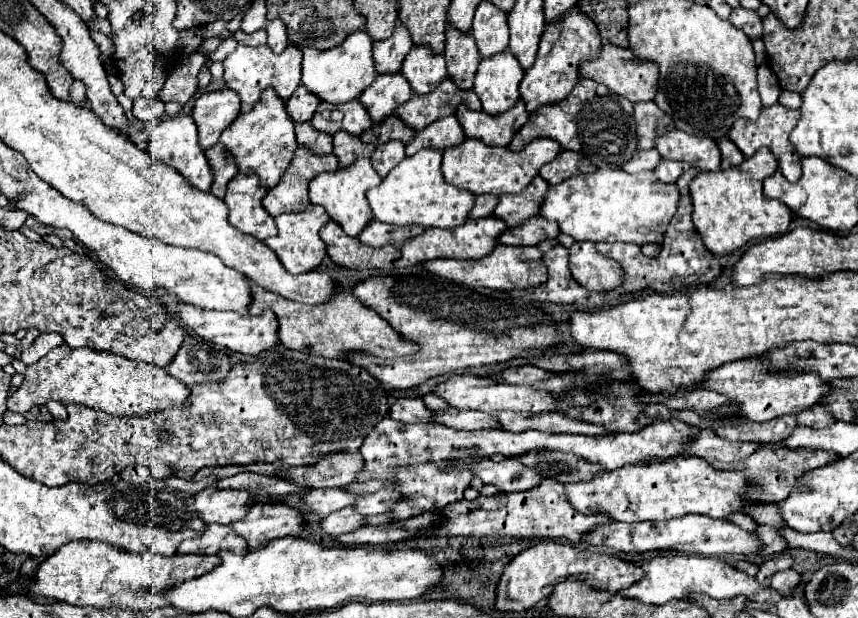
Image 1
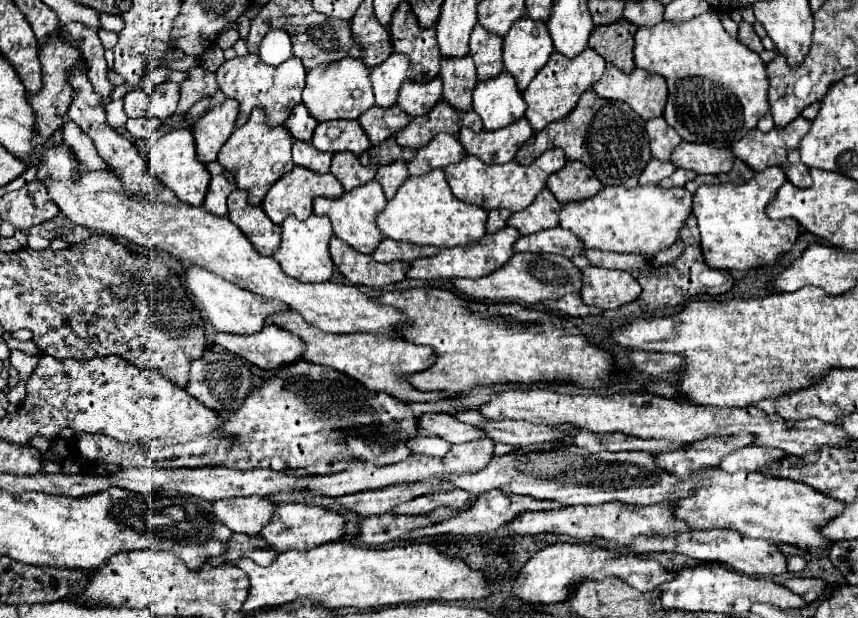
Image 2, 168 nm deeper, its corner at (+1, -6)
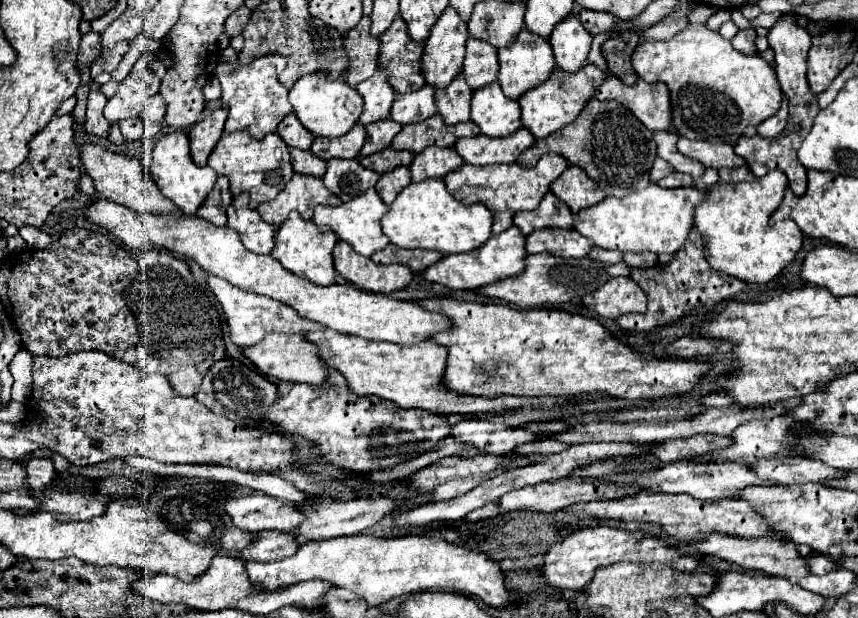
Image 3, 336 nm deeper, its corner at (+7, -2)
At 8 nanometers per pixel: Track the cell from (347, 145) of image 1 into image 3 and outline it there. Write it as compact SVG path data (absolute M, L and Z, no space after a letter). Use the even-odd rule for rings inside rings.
M335 159L327 161L327 173L323 175L325 187L335 193L341 201L351 201L379 179L379 173L359 165L357 159Z

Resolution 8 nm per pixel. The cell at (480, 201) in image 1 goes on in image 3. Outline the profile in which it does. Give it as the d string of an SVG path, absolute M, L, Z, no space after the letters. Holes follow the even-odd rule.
M509 209L495 211L493 213L493 233L501 233L507 227L511 227L511 219L513 219L513 211L509 211Z

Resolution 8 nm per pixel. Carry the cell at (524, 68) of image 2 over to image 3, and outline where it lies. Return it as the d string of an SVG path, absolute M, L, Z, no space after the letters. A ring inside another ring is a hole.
M525 27L519 31L515 41L499 49L499 85L509 99L519 99L527 89L543 83L555 69L555 57L551 53L551 43Z

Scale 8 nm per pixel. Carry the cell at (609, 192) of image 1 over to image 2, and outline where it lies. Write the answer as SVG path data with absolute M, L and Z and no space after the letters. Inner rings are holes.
M639 185L635 189L605 187L597 197L589 201L569 203L559 213L561 227L573 231L587 249L615 251L615 253L639 253L653 257L659 251L671 247L679 229L685 225L691 213L693 193L685 187L663 189L659 185Z

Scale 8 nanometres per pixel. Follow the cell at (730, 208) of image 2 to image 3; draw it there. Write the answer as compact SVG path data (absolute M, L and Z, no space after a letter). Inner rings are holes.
M769 171L751 183L717 183L707 191L707 197L695 207L695 227L705 241L705 257L713 269L747 283L767 283L795 259L803 241L795 221L769 225L771 213L781 205L785 187L785 173Z

